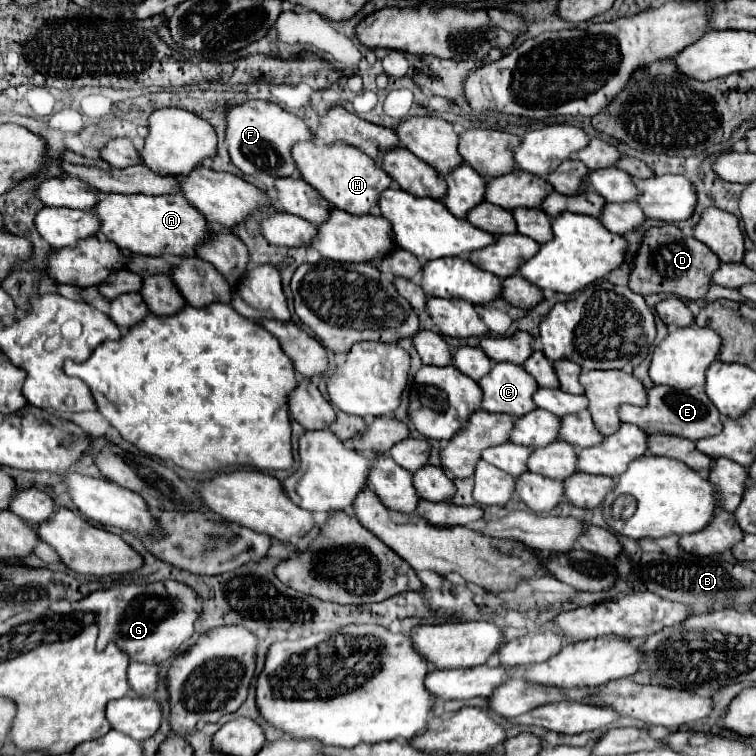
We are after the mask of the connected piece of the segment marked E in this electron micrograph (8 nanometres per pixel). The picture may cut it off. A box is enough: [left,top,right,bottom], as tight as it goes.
[617,385,721,441]

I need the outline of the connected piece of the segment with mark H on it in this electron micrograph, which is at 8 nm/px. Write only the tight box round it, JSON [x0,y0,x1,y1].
[291,141,393,213]

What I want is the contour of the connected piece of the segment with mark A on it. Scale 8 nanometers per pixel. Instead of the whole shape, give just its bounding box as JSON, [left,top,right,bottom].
[93,193,207,255]

